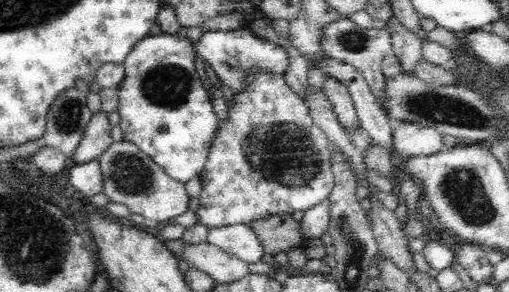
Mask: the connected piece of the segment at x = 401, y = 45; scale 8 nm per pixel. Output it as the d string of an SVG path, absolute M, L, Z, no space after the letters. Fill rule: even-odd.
M395 16L384 25L391 30L392 50L399 59L402 72L406 75L415 75L414 67L422 60L421 38L411 33L411 30L404 29Z

